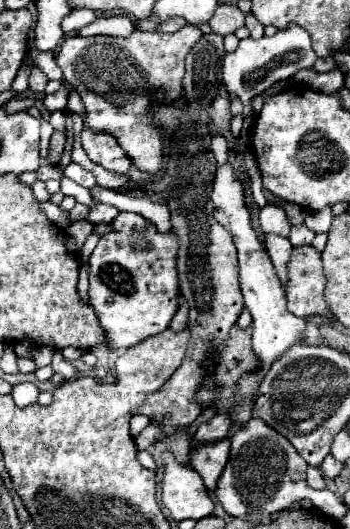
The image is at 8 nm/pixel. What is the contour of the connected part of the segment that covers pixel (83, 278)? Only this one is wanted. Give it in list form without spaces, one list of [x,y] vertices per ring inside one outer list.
[[[84,262],[82,268],[80,268],[78,292],[80,292],[80,298],[82,298],[82,300],[88,300],[88,262]]]

